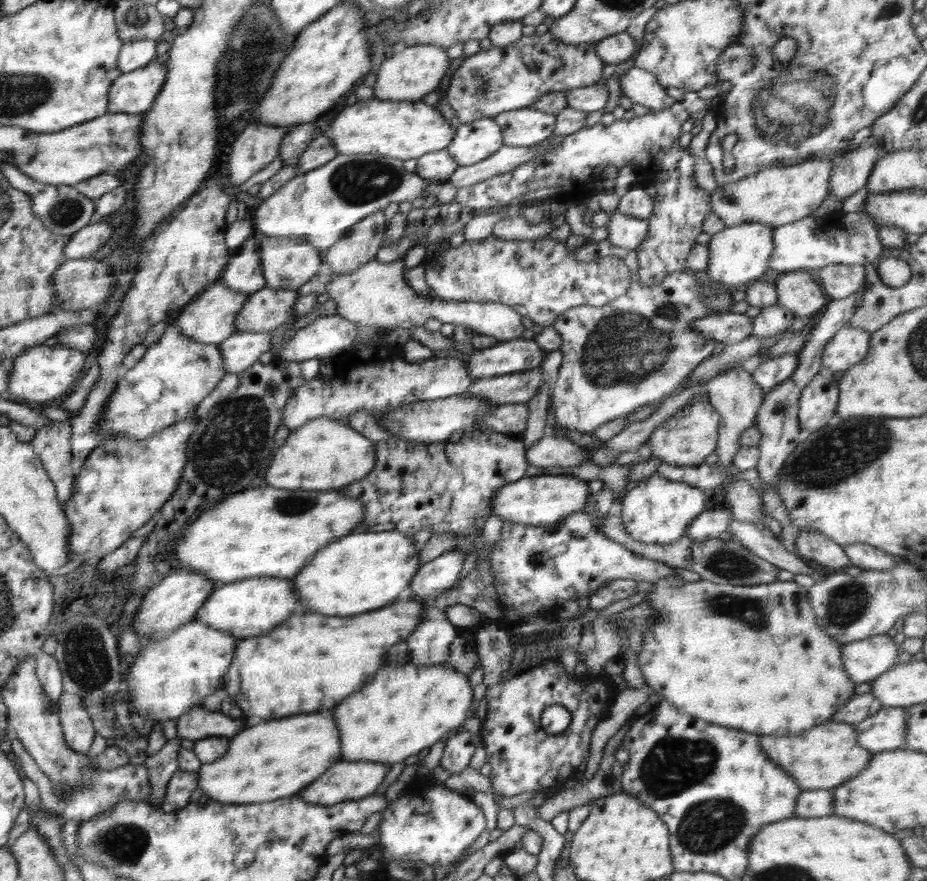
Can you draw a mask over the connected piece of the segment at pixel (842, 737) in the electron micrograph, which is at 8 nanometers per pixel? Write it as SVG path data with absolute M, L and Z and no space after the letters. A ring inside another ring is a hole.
M828 721L826 724L810 728L802 734L792 736L758 735L760 747L766 757L780 765L784 771L794 777L804 791L814 789L834 789L846 780L854 778L858 772L870 764L872 751L858 745L856 729L853 724L840 721Z

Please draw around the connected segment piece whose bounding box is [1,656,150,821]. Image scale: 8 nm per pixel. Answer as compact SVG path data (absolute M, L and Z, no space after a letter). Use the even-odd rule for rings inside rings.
M34 656L24 660L18 666L15 674L1 689L3 702L7 708L7 726L15 738L24 745L26 752L36 761L56 786L68 788L65 798L65 809L60 816L65 819L92 820L109 812L117 804L125 801L148 803L150 800L150 783L148 771L144 765L119 766L115 771L102 771L92 765L88 753L80 753L70 748L65 741L64 729L61 725L60 710L54 709L48 693L36 674ZM76 788L76 791L74 791Z

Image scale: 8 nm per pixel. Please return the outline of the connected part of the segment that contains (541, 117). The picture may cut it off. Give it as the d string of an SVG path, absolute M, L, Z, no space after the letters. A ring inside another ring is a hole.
M530 107L502 112L493 117L502 131L504 145L529 147L551 137L556 115Z

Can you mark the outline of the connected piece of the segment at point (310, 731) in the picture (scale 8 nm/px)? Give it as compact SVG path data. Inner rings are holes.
M325 708L323 711L297 714L271 721L254 721L230 739L230 746L222 758L201 764L198 771L198 787L209 800L220 803L263 803L291 797L312 784L332 764L342 761L340 742L332 709Z

